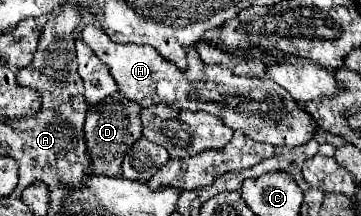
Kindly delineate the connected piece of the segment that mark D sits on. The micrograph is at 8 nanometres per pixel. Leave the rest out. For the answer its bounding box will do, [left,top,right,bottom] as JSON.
[85,93,141,177]

